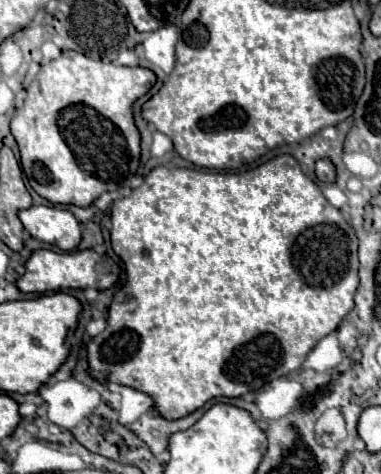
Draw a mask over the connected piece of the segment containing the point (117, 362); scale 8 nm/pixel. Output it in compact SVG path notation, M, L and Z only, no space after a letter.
M277 156L257 168L251 168L243 174L215 174L215 172L199 172L191 168L153 168L143 184L135 188L127 198L115 200L111 206L111 246L115 254L125 262L127 280L115 294L109 306L107 328L95 336L87 348L89 352L89 368L91 376L101 382L117 382L123 386L131 386L151 394L155 408L163 418L177 420L183 418L205 402L217 396L237 398L247 392L259 390L261 386L295 372L305 362L307 354L313 346L333 332L345 314L353 308L353 296L359 286L359 260L357 260L357 236L349 222L343 218L341 210L333 208L321 188L303 174L299 162L289 156Z

